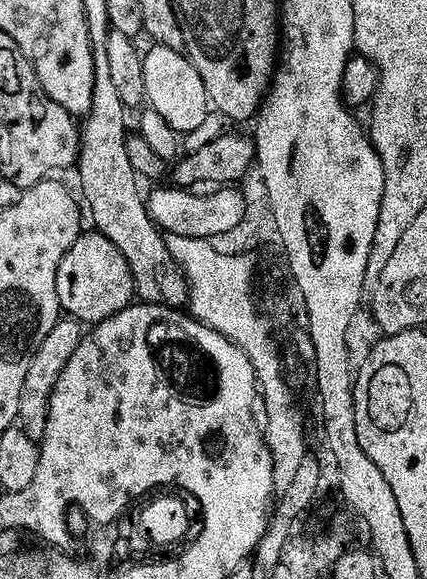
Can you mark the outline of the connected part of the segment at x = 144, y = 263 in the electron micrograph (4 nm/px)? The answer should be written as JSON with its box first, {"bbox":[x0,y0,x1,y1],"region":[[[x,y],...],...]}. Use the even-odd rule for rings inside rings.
{"bbox":[77,75,189,310],"region":[[[110,75],[96,76],[93,107],[81,125],[81,140],[77,158],[79,181],[83,184],[81,197],[89,210],[90,220],[91,217],[95,220],[94,228],[107,236],[112,241],[113,246],[117,247],[117,250],[128,261],[129,269],[135,280],[138,300],[148,305],[163,305],[167,309],[182,310],[189,301],[187,277],[183,274],[182,265],[176,261],[169,251],[168,238],[164,236],[155,220],[151,218],[151,212],[147,209],[144,194],[139,194],[141,181],[136,176],[132,164],[129,163],[127,116],[129,116],[129,113],[121,99],[121,91],[117,91],[117,83]]]}

